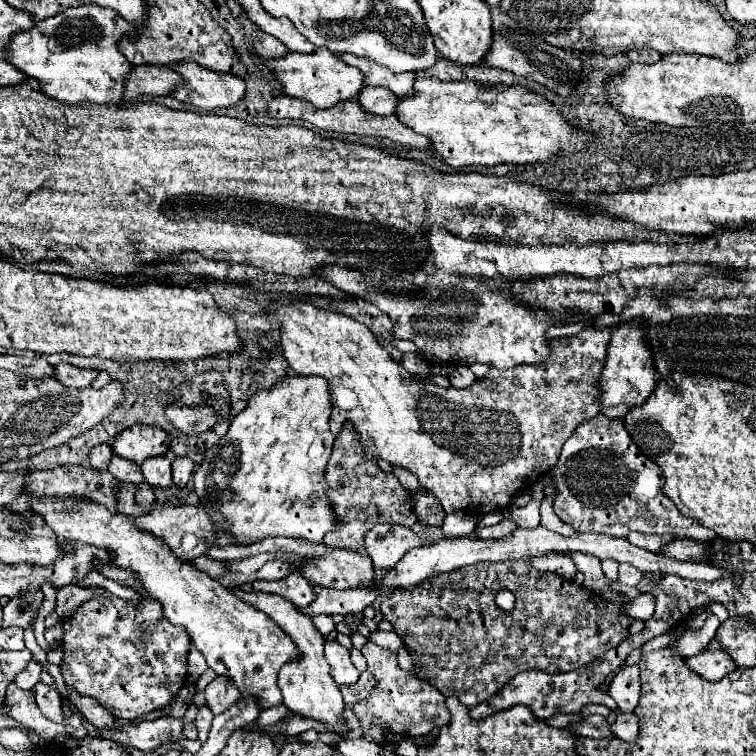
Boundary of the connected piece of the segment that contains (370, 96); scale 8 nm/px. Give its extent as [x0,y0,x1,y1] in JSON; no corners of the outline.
[358,87,398,115]

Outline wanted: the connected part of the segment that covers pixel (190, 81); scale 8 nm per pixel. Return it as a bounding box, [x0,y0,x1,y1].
[172,63,246,109]

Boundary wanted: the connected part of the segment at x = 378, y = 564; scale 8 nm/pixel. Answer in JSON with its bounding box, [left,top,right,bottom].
[366,523,422,571]

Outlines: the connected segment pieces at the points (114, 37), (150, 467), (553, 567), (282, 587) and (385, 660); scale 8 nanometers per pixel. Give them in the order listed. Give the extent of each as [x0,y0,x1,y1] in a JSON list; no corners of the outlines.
[[8,3,138,105],[140,455,172,487],[530,553,578,579],[242,573,316,609],[352,643,450,745]]

